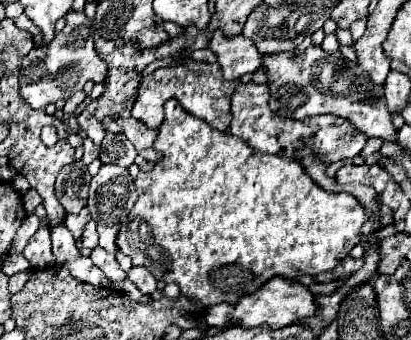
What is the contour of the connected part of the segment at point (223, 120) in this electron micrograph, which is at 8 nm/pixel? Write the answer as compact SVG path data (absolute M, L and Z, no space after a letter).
M189 60L181 66L175 68L157 68L155 72L147 74L141 80L139 86L139 96L133 106L133 116L141 122L145 122L149 128L159 128L163 122L163 104L171 98L175 98L189 114L207 120L211 128L215 130L227 130L231 124L231 112L229 112L229 102L239 86L239 80L225 80L219 70L219 64L207 64L207 62L195 62Z

